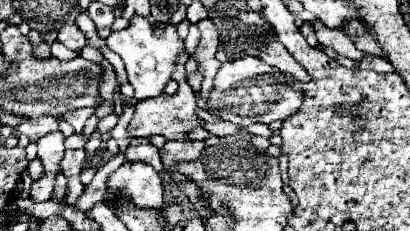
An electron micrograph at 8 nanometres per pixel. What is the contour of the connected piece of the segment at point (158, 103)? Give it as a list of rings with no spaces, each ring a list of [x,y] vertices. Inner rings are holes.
[[[183,50],[178,58],[175,72],[172,76],[179,83],[178,95],[158,95],[152,99],[138,101],[134,107],[134,117],[128,123],[128,133],[140,139],[146,139],[150,135],[164,135],[166,139],[186,139],[186,133],[192,127],[200,127],[202,121],[196,115],[196,95],[192,93],[190,85],[186,80],[185,64],[189,59],[189,54]]]

